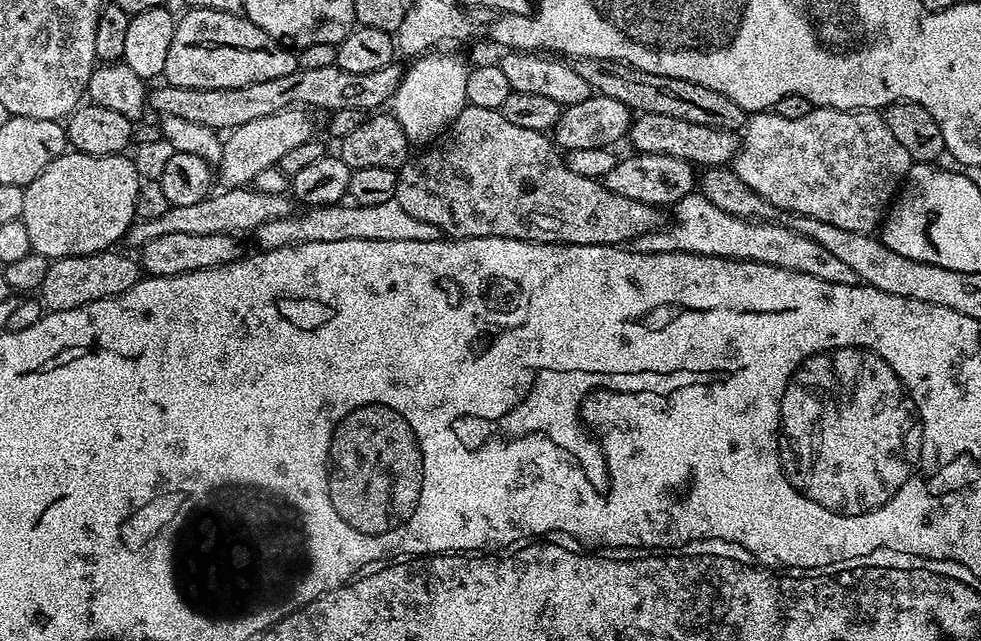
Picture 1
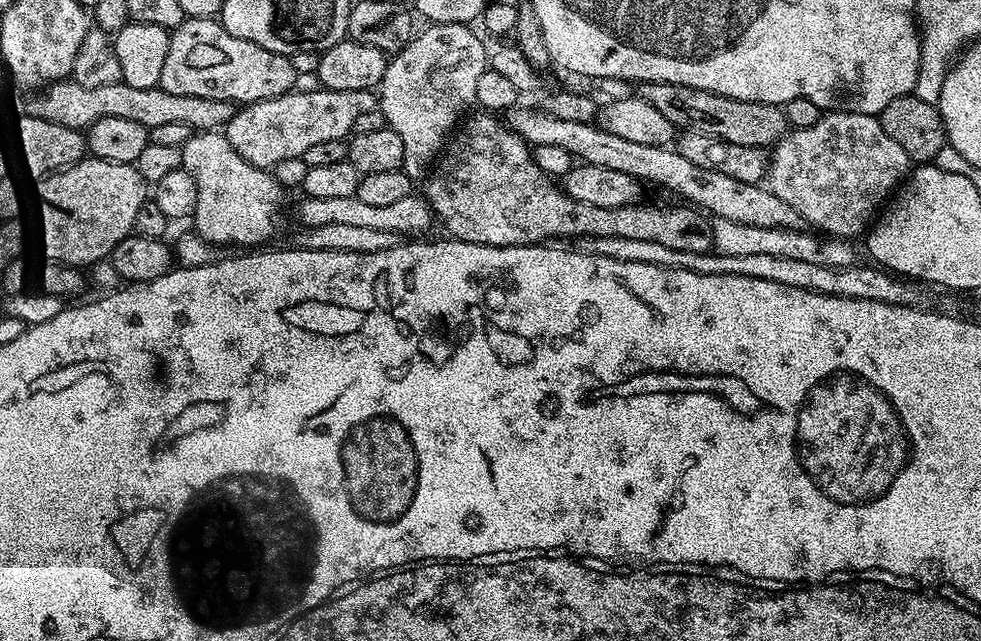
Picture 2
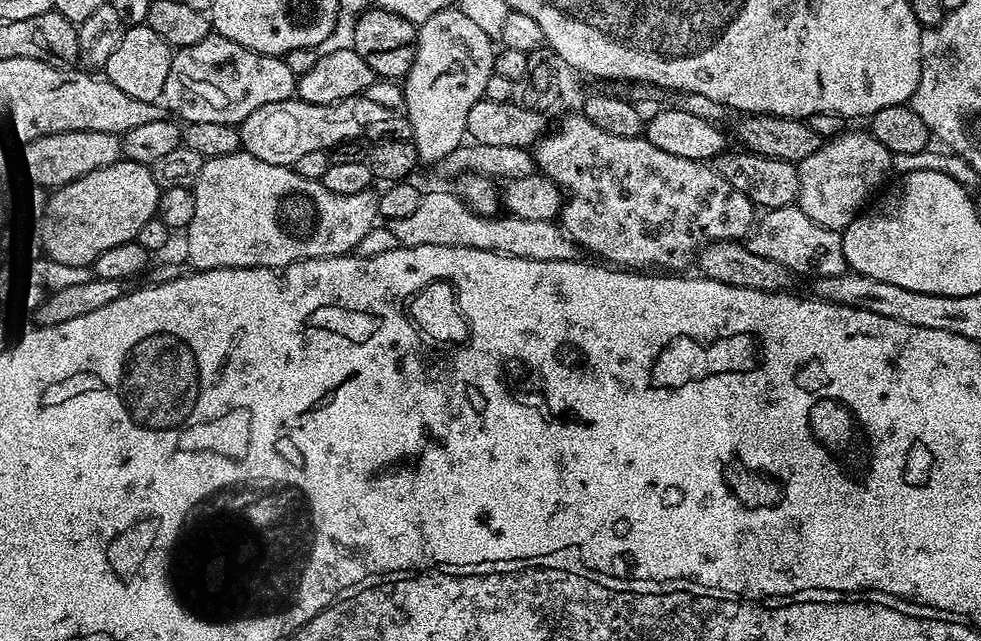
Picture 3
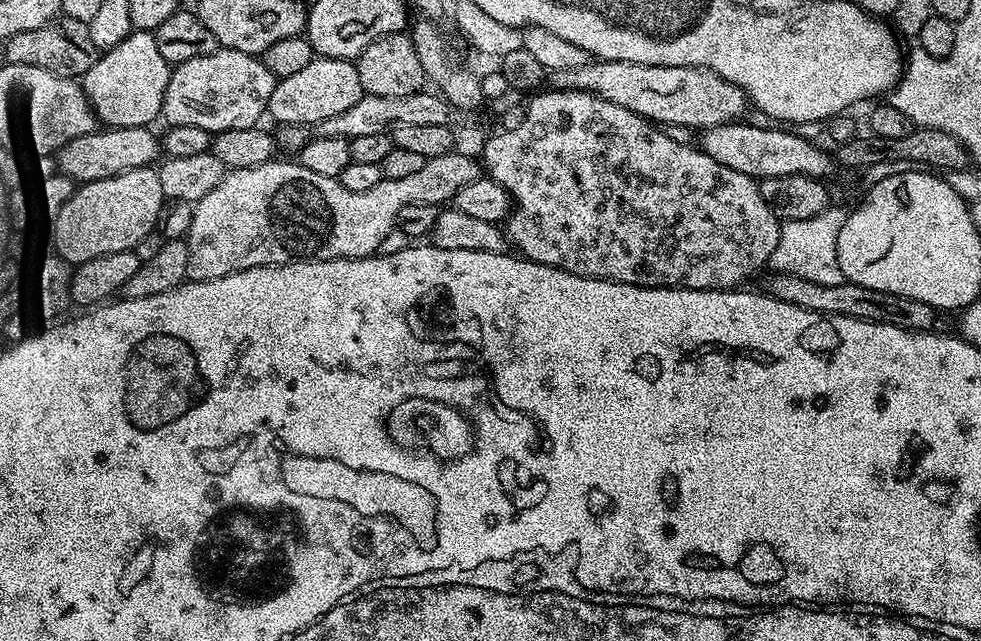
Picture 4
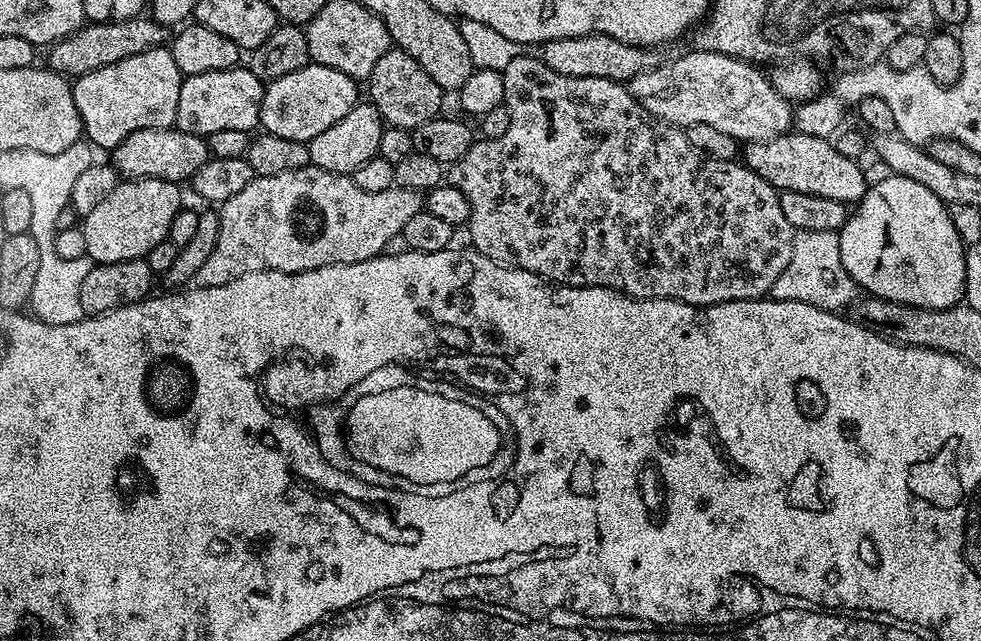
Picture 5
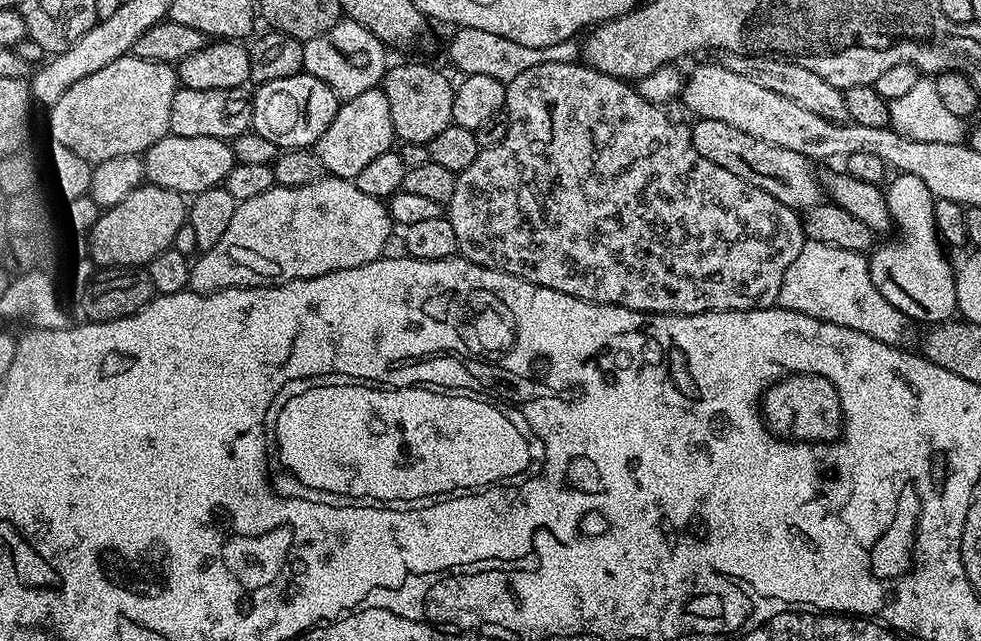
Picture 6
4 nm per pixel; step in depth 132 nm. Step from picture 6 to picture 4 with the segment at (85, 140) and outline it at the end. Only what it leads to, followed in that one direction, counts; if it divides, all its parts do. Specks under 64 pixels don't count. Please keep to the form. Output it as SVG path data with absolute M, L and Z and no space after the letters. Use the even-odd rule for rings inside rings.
M134 30L122 42L118 42L118 46L107 49L100 59L94 62L92 69L82 78L82 87L88 93L92 107L96 109L96 119L101 125L112 128L142 128L151 125L151 120L163 113L169 75L170 65L166 58L162 58L155 35Z

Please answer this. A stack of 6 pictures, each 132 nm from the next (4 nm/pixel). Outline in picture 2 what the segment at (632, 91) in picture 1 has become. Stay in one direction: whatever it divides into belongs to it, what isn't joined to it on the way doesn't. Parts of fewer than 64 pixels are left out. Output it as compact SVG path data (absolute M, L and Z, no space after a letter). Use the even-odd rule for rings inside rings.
M645 81L638 88L638 94L652 106L657 107L671 124L677 128L695 128L702 133L721 137L740 146L770 148L788 130L783 109L772 103L746 102L730 99L712 91L698 90L697 87L682 86L680 83L650 83Z

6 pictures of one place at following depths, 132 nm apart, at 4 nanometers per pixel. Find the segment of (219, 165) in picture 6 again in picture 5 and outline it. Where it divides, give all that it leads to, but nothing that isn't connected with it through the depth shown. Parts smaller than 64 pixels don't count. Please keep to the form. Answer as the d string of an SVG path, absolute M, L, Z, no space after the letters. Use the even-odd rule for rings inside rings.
M143 128L134 130L114 148L116 168L124 178L158 178L173 182L184 181L210 158L205 137L192 132L181 132L179 128Z

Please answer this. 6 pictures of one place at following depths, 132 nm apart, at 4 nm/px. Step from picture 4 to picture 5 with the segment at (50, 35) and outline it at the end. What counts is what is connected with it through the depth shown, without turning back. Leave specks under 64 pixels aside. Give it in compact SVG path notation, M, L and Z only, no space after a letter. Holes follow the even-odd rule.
M144 14L135 16L133 20L112 20L102 24L88 22L77 32L71 32L69 36L51 45L47 49L46 64L51 71L59 72L65 78L75 78L150 48L165 47L169 40L169 29Z

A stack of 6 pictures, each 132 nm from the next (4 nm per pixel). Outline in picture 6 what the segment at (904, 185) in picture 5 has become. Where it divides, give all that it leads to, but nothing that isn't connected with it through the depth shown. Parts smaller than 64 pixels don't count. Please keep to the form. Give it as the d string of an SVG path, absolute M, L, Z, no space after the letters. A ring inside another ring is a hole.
M896 174L893 177L892 185L891 180L887 185L886 195L896 233L888 238L893 240L886 241L880 249L877 247L871 253L868 262L870 278L878 294L882 294L882 298L886 298L886 302L890 302L890 306L894 306L901 314L907 316L909 321L921 320L924 326L935 326L951 321L957 311L956 272L954 264L952 266L944 257L945 249L936 234L934 222L936 200L930 194L926 182L922 182L922 178L903 174Z

